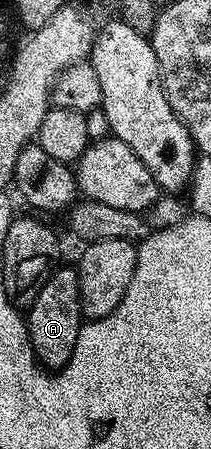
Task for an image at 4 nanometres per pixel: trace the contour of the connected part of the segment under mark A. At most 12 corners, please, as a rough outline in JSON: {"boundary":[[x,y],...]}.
{"boundary":[[61,265],[27,307],[28,339],[55,372],[78,344],[80,285]]}

